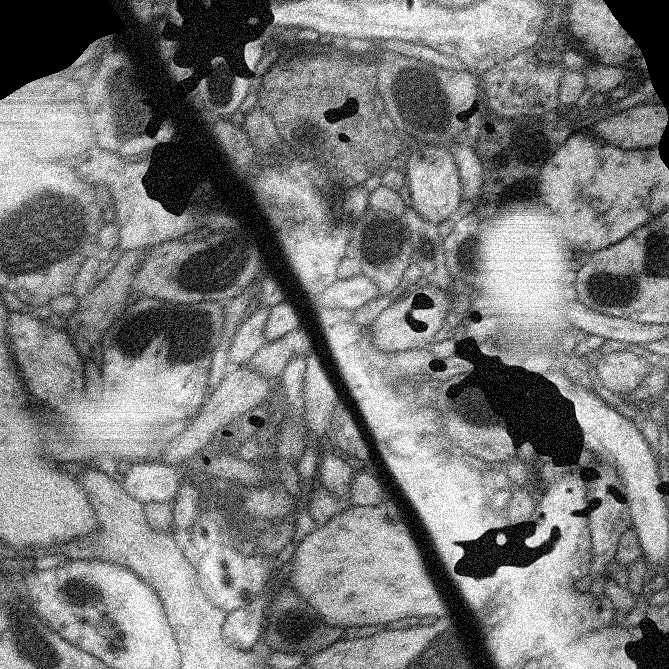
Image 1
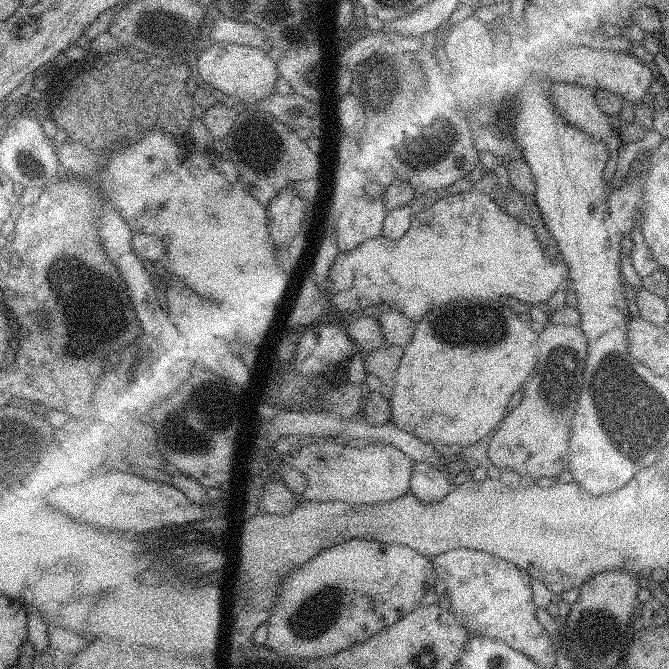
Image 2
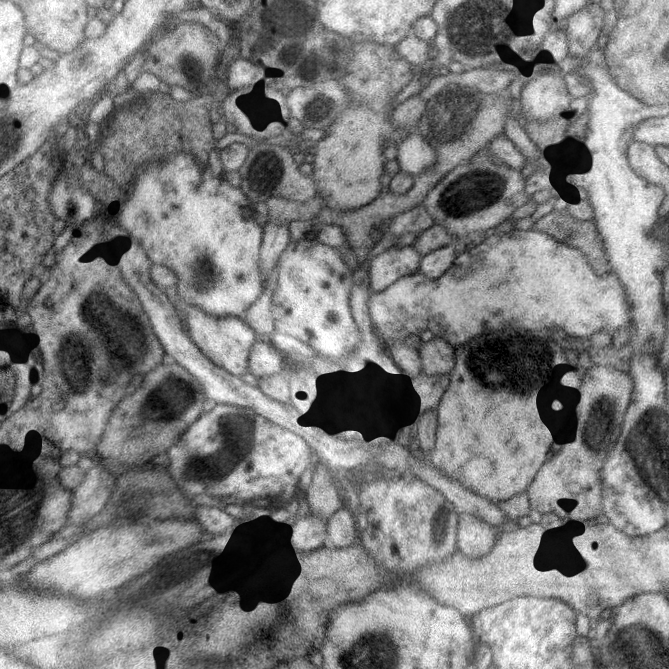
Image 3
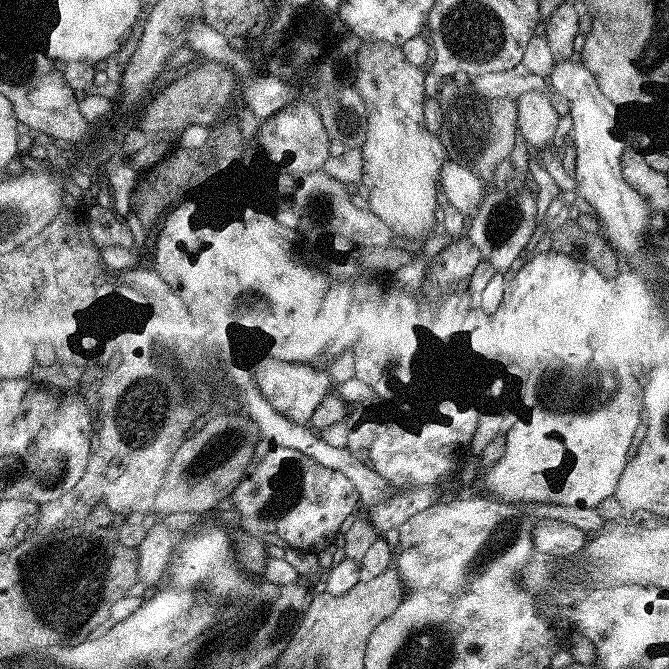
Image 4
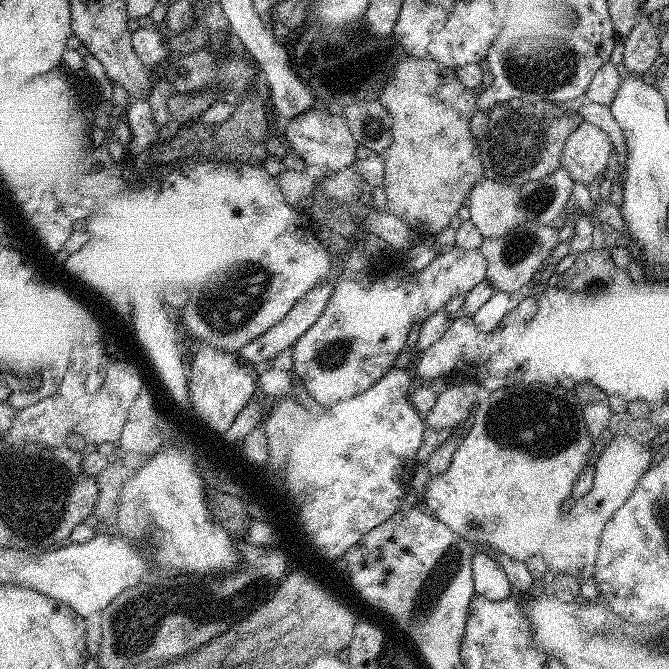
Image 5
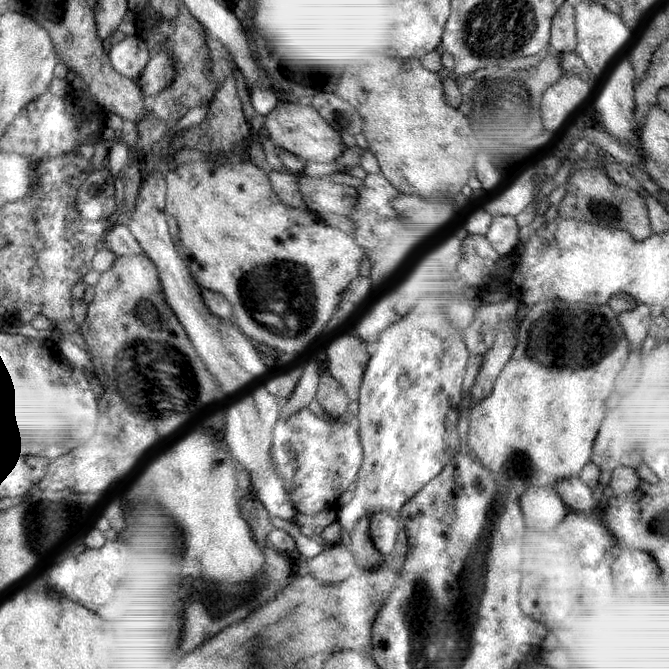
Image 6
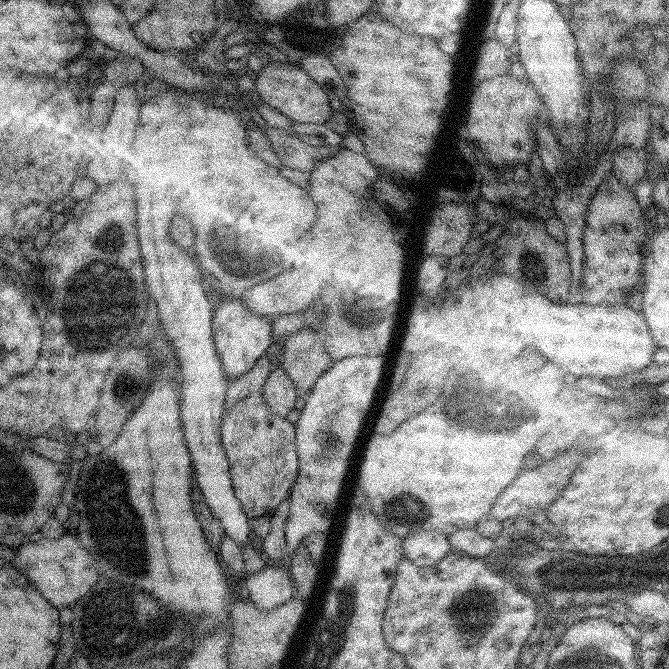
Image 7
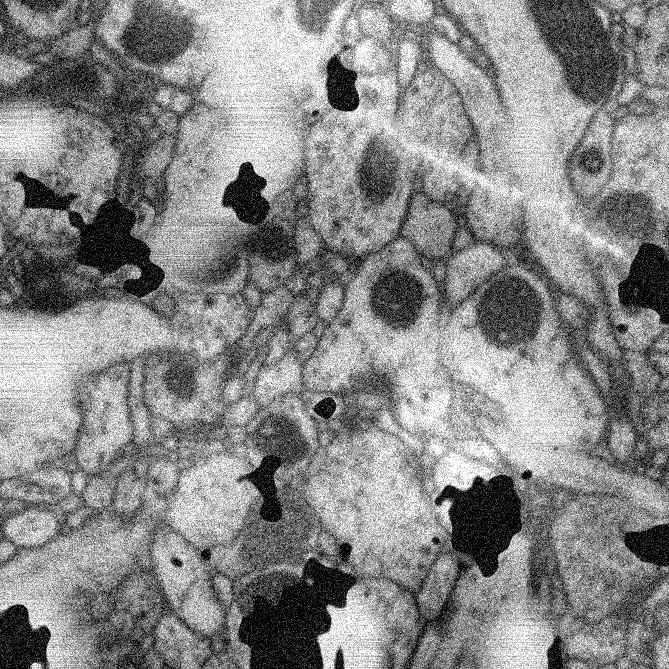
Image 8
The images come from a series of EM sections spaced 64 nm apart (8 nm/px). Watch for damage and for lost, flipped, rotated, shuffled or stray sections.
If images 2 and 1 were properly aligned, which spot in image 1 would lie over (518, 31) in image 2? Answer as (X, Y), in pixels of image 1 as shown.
(661, 403)

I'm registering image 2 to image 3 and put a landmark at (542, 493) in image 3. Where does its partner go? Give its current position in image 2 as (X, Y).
(503, 444)

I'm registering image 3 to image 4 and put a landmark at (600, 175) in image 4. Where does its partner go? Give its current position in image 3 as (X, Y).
(606, 164)

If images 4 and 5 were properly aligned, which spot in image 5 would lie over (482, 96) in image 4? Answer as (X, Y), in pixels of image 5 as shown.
(534, 121)

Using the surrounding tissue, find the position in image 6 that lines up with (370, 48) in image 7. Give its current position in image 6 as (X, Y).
(363, 76)

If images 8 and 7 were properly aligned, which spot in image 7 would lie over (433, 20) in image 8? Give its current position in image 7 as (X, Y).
(246, 571)

